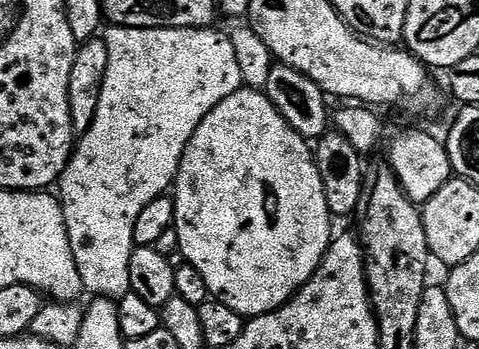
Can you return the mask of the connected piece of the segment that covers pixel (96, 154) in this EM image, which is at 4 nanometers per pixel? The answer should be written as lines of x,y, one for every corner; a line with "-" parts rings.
108,25
102,35
102,40
109,48
109,68
105,68
105,84
101,84
101,100
97,100
97,116
93,116
93,124
74,143
71,158
57,183
57,197
63,203
65,228
69,232
69,248
73,248
73,260
77,272
81,272
84,291
91,296
118,300
131,293
129,260
136,248
133,228
137,228
137,216
141,216
141,211
148,204
153,204
153,200
164,197
174,187
181,156
189,140
193,140
193,132
197,132
201,120
205,120
205,116
209,116
209,112
217,103
225,100
225,96
231,96
233,92
244,89
245,82
243,82
243,66
239,63
239,54
235,51
230,36
222,34
219,28
209,26
129,28
128,26

